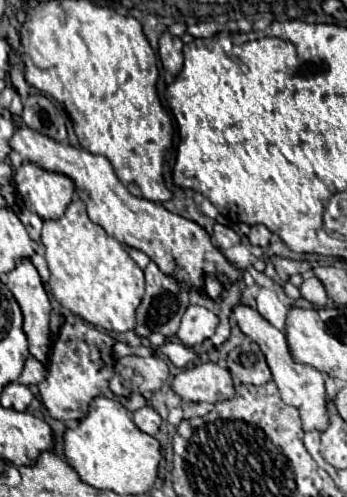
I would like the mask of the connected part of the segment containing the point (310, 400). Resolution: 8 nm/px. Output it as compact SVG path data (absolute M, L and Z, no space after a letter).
M239 302L237 306L233 306L231 320L235 320L237 326L241 328L241 332L245 336L249 336L265 354L267 364L269 364L271 374L273 374L273 382L277 384L283 402L289 406L295 406L301 412L303 430L321 430L323 432L329 426L329 418L327 418L327 410L325 410L327 394L325 394L325 386L323 386L323 374L319 370L315 370L313 366L293 362L289 348L287 348L285 334L281 330L277 330L271 322L267 322L255 308Z

